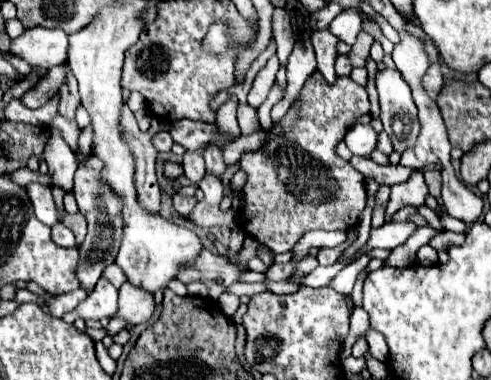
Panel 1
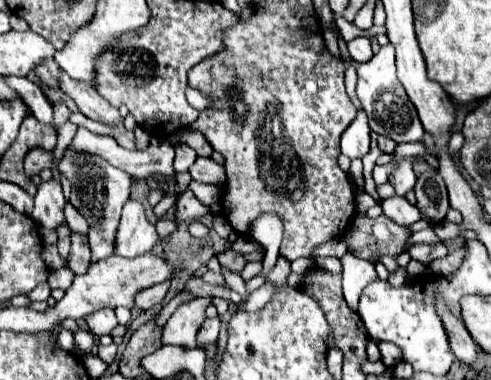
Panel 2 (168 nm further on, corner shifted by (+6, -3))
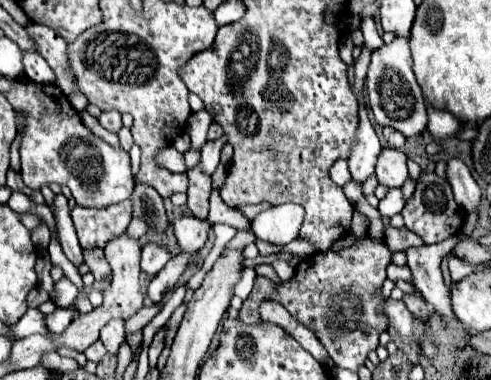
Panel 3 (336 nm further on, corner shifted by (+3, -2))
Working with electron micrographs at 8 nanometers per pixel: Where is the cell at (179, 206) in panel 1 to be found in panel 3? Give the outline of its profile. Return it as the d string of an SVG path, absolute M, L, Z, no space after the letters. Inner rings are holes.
M190 168L188 172L190 186L188 186L188 208L196 218L208 218L208 196L212 190L210 176L202 168Z

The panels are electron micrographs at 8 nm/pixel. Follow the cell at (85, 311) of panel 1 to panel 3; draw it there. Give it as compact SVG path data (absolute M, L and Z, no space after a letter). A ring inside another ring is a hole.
M112 320L112 324L106 324L100 332L100 340L104 342L108 354L118 354L118 348L126 340L124 322L122 320Z

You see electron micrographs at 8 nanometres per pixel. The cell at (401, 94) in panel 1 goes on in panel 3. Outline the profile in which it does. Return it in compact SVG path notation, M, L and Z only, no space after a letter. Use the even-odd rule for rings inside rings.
M394 38L390 44L382 44L374 50L368 68L368 102L380 126L392 126L406 138L416 136L426 128L426 104L412 72L412 56L406 38Z

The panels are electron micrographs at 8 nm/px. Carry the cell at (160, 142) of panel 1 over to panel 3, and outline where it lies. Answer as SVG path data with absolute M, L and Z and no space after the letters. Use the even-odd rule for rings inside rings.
M112 110L112 112L102 112L102 116L98 118L98 122L100 122L106 130L110 130L110 132L114 132L114 134L122 128L122 118L120 118L120 112L116 112L116 110Z

